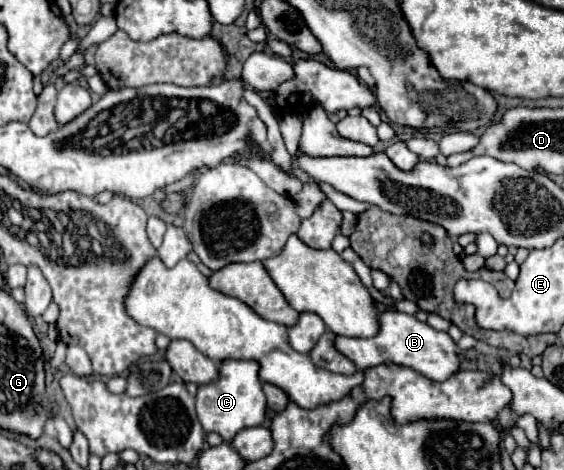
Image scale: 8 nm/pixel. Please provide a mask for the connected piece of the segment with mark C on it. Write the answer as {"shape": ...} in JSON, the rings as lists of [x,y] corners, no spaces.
{"shape":[[[225,360],[219,368],[219,380],[199,386],[197,416],[203,430],[217,432],[225,442],[231,442],[243,428],[261,426],[265,420],[267,404],[259,382],[259,364],[245,360]]]}

